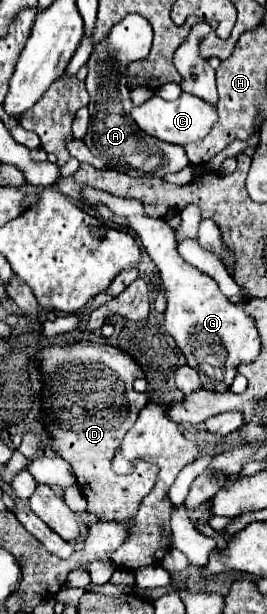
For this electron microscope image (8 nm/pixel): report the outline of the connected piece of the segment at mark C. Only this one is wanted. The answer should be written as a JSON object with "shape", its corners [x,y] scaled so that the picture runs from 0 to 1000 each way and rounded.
{"shape":[[[678,151],[663,164],[618,164],[596,155],[573,155],[558,164],[543,164],[521,174],[491,178],[491,191],[506,200],[566,223],[588,223],[625,233],[663,233],[663,236],[700,236],[723,230],[760,226],[790,207],[813,197],[813,174],[783,171],[775,164],[715,155],[715,151]]]}

